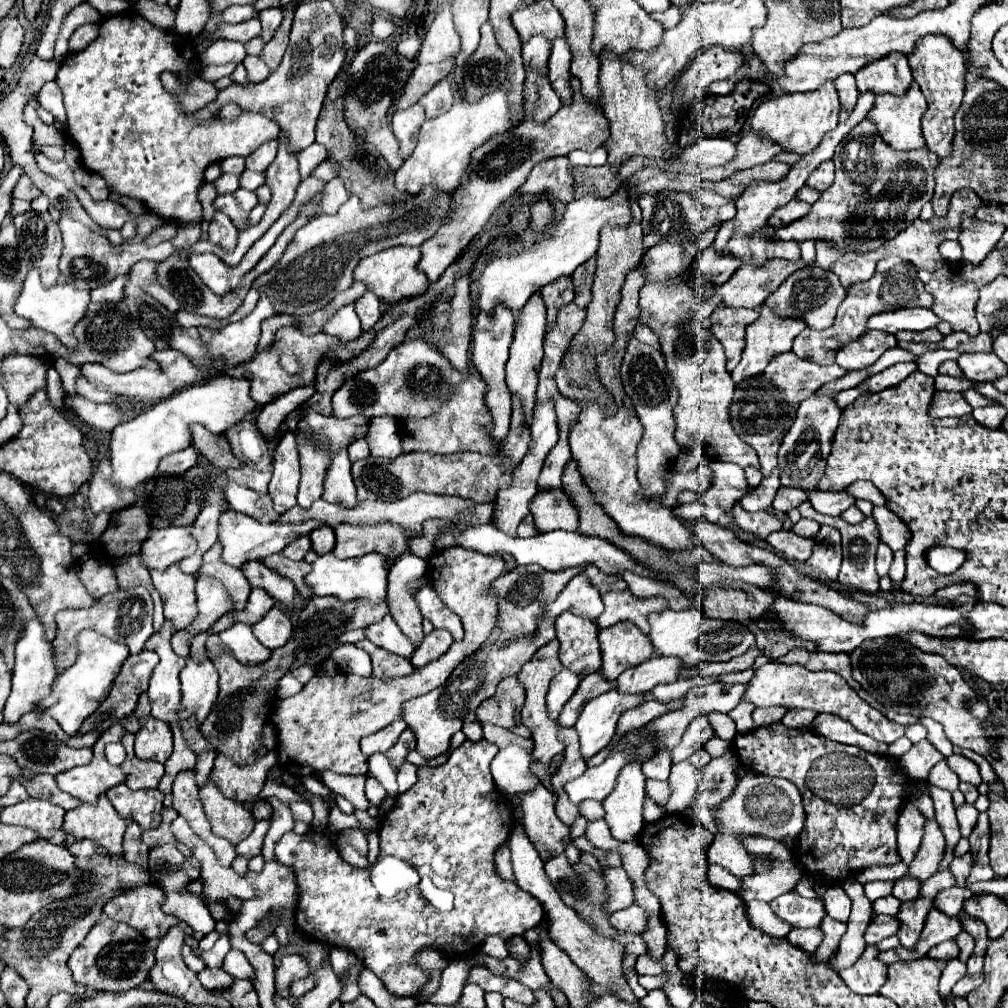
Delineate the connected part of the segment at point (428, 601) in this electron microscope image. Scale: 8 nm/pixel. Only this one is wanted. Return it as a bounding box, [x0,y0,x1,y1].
[415,584,463,640]

